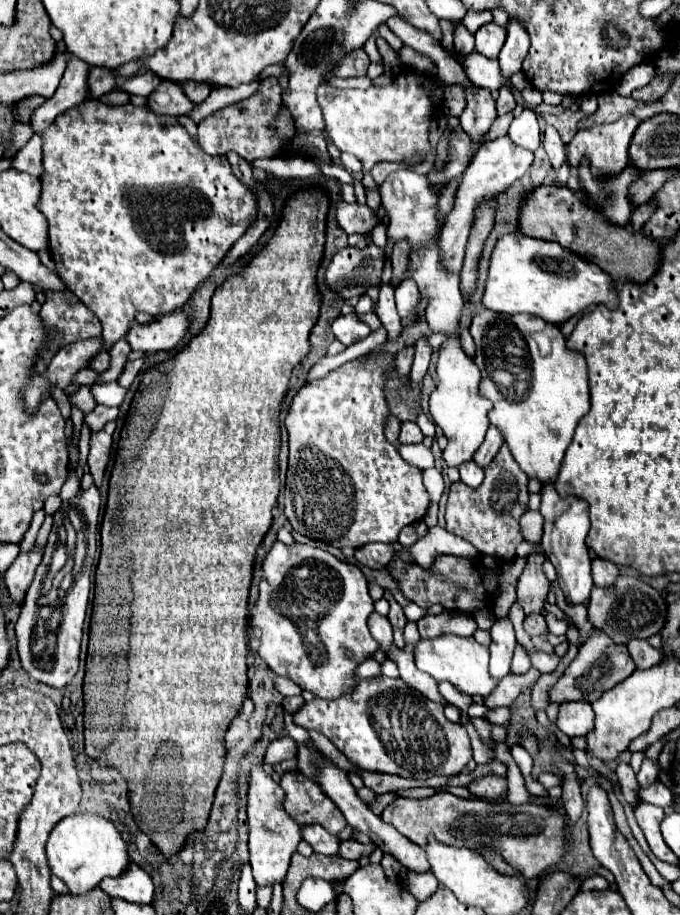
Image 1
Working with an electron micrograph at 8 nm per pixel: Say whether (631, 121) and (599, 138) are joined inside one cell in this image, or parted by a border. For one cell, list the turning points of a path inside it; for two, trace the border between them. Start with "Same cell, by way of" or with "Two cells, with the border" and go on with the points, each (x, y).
Same cell, by way of (625, 132), (607, 136)

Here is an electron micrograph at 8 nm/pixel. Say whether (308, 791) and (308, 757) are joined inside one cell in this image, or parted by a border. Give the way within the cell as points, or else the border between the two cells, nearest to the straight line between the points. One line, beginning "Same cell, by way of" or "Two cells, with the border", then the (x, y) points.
Two cells, with the border (298, 771), (317, 781), (325, 795), (335, 803), (338, 810), (341, 810), (348, 824)

